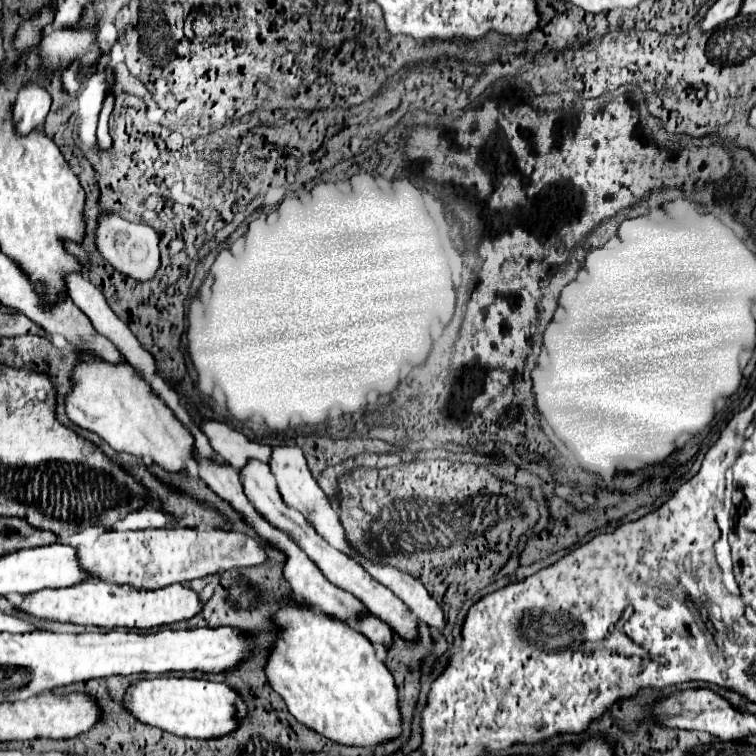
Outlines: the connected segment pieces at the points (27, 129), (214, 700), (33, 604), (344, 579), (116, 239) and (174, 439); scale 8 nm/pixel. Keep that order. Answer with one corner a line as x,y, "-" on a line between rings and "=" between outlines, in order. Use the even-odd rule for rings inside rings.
24,85
14,103
14,129
20,135
30,135
40,125
44,125
48,109
50,109
50,95
38,85
=
190,677
136,679
124,693
124,709
142,725
160,727
178,737
196,739
214,739
226,735
236,729
238,721
246,715
244,701
226,683
=
82,581
72,587
40,589
28,593
14,607
36,619
50,619
60,623
94,625
106,629
114,629
114,627
150,629
150,627
160,627
160,625
170,625
174,621
190,619
200,611
202,603
192,589
186,589
182,585
166,585
156,591
132,591
128,587
116,587
114,583
=
248,463
248,467
244,467
242,473
242,483
244,483
244,493
246,497
252,501
252,505
256,507
256,511
276,529
284,531
286,535
290,535
290,539
320,567
320,571
324,573
326,579
330,579
334,585
342,587
344,591
352,593
356,599
360,599
368,611
372,611
374,615
380,615
398,635
402,635
404,639
416,639
418,631
416,631
416,619
412,617
404,617
406,609
404,605
400,605
400,601
384,587
380,585
376,579
372,579
368,575
368,571
364,571
364,567
360,567
354,559
350,559
348,555
336,551
332,545
326,543
326,539
322,535
316,533
316,529
306,521
304,515
300,515
300,511
292,509
280,495
276,479
272,477
272,471
266,463
=
114,213
104,215
96,229
96,245
98,245
100,253
104,255
104,259
114,269
118,269
120,273
134,277
134,279
152,279
152,275
156,273
156,269
160,265
158,241
160,241
160,235
152,227
140,225
140,223
130,223
=
78,351
70,381
72,389
64,397
64,407
76,427
96,433
114,451
142,457
168,473
188,471
188,461
196,457
194,435
126,359
108,363
96,353

